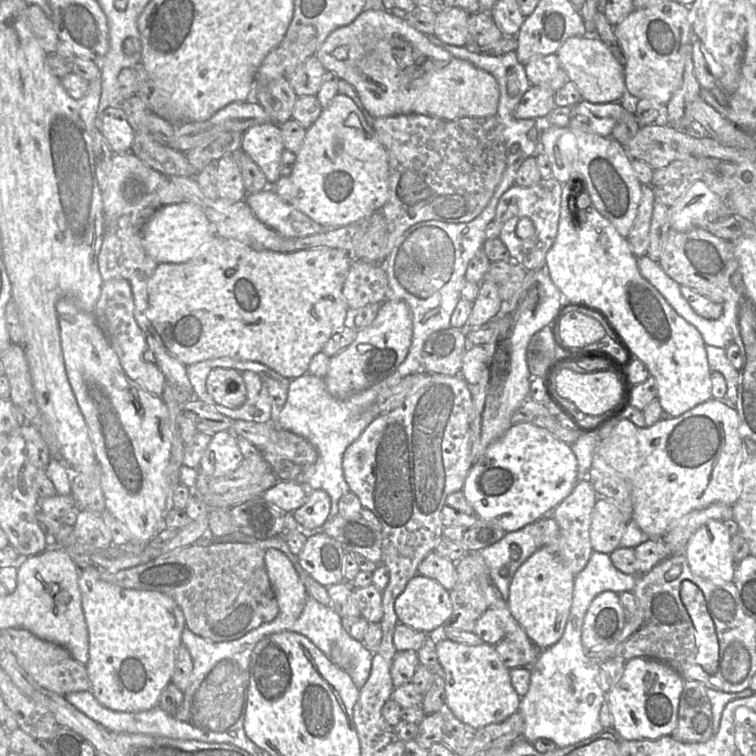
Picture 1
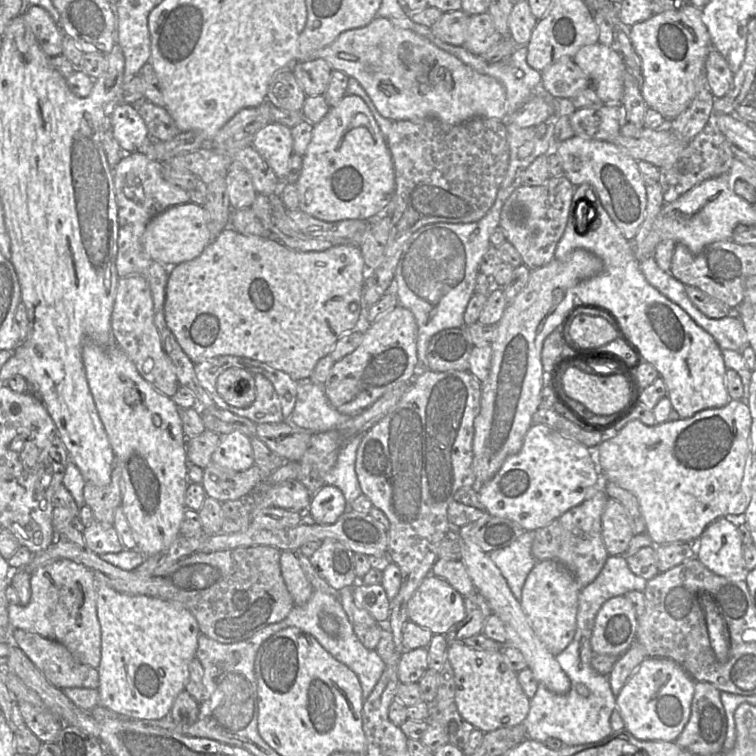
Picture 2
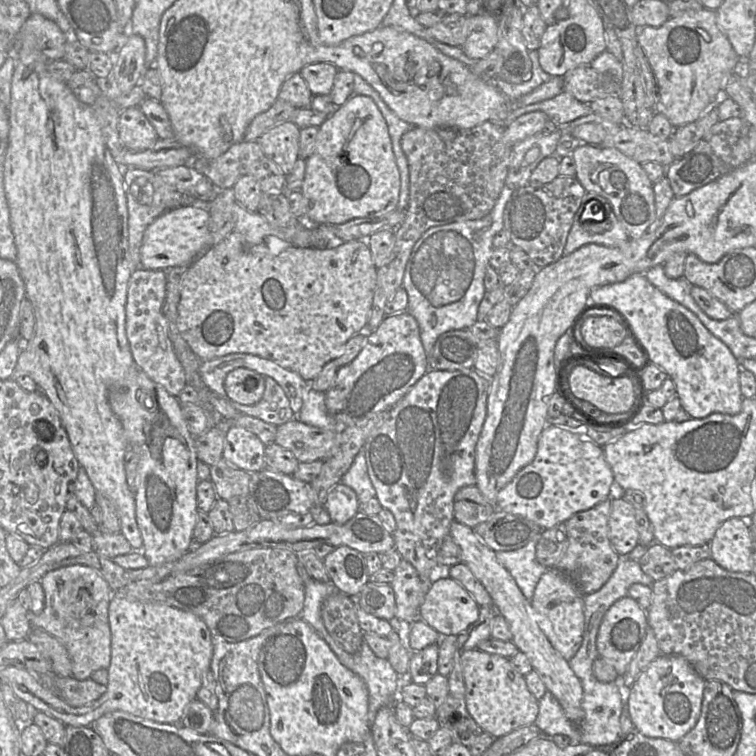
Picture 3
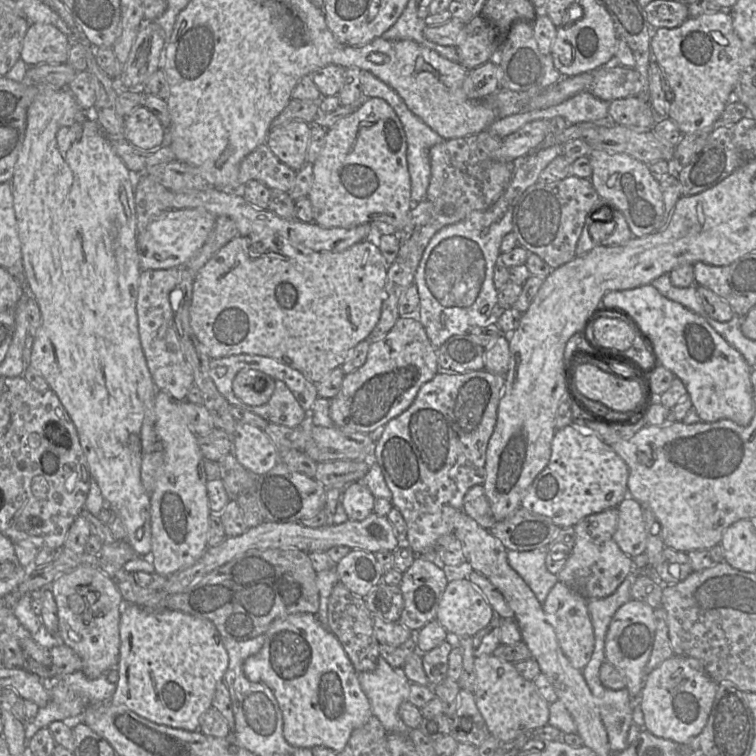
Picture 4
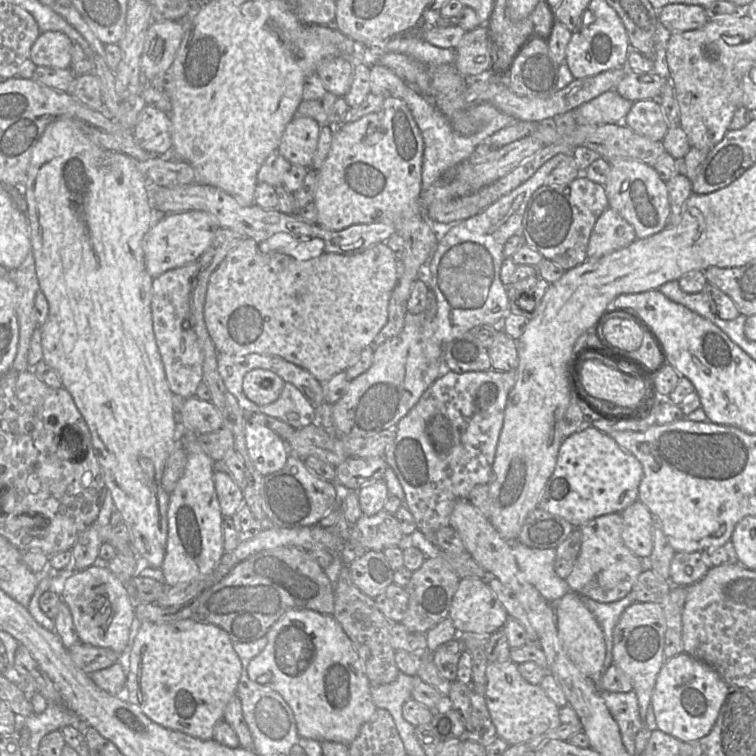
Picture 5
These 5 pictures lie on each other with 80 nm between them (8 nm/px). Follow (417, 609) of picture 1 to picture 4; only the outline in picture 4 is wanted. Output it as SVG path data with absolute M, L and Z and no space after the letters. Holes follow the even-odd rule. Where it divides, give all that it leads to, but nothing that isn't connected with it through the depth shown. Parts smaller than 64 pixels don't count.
M467 578L450 580L442 595L436 621L447 632L473 635L485 628L495 612L478 588Z

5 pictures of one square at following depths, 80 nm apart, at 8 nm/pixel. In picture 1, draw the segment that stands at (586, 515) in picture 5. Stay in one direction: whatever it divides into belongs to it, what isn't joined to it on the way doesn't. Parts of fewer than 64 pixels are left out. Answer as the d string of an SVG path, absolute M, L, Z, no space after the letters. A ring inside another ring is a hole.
M518 422L489 445L484 456L472 464L461 491L478 519L493 522L506 532L512 532L550 516L552 510L572 492L578 480L578 462L570 444L544 428Z

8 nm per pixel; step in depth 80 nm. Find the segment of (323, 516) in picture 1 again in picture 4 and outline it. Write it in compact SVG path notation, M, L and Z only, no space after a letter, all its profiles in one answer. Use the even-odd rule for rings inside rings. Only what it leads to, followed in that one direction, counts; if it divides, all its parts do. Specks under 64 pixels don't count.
M357 481L347 485L341 491L339 503L345 510L349 521L360 521L373 513L375 500L374 495L362 481Z

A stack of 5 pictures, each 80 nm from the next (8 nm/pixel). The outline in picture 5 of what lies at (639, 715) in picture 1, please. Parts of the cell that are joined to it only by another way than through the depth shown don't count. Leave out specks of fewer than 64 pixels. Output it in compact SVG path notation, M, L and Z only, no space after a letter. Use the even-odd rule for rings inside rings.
M684 652L666 660L651 697L657 729L682 743L706 736L715 724L728 687L712 668Z

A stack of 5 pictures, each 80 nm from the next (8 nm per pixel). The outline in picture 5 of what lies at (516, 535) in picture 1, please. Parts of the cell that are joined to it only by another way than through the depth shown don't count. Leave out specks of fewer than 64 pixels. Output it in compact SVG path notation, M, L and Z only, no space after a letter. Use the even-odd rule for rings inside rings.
M512 543L513 554L520 570L542 597L555 602L572 591L566 580L555 571L556 548L529 548L524 544Z

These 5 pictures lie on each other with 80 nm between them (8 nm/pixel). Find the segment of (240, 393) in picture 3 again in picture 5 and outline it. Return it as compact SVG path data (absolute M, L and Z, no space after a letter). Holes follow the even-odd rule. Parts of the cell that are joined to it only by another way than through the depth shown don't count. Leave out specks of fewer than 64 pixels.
M252 369L243 378L242 388L246 397L258 405L276 401L285 381L275 372L266 369Z

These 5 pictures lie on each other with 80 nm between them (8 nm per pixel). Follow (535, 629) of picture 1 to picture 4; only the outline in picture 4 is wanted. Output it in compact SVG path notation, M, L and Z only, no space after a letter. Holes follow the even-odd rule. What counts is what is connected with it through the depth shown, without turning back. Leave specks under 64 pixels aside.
M558 581L542 605L545 617L555 631L562 652L575 668L582 670L589 662L595 646L587 599L576 590Z

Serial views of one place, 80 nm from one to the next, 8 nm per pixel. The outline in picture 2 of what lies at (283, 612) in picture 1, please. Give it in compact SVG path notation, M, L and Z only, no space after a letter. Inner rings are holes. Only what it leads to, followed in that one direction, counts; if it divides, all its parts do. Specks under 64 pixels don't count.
M282 551L280 556L281 574L295 606L305 604L313 587L305 576L295 552Z

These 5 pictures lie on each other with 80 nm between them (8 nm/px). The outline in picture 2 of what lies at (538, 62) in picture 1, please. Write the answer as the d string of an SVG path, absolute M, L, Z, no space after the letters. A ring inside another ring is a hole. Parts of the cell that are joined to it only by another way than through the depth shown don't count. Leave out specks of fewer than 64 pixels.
M563 57L541 71L541 87L548 97L573 99L579 92L591 88L591 82L571 58Z

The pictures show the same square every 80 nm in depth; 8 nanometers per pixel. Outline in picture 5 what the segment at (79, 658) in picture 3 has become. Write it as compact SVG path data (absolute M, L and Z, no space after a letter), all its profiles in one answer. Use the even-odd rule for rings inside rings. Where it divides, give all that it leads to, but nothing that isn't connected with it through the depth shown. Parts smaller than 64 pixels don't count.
M104 563L73 572L64 583L61 597L72 614L81 643L109 648L120 655L127 649L136 625L136 603L123 582Z

